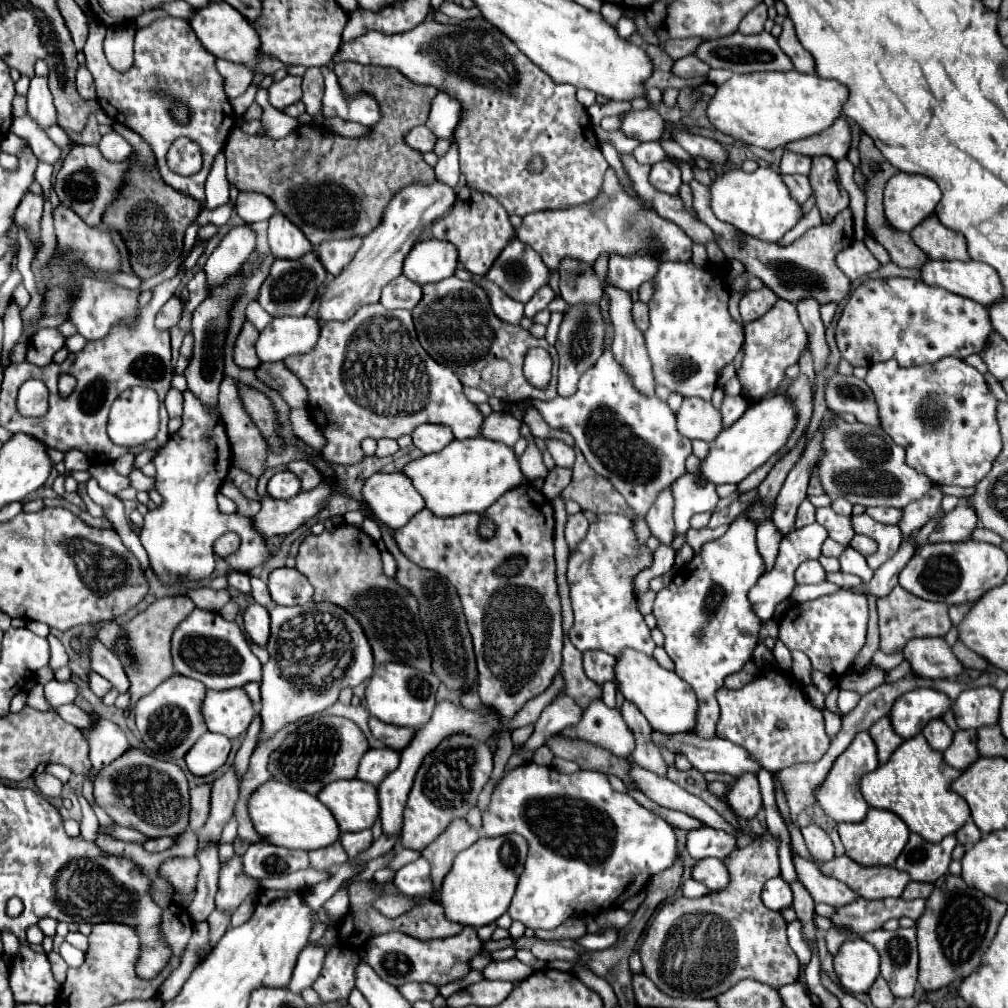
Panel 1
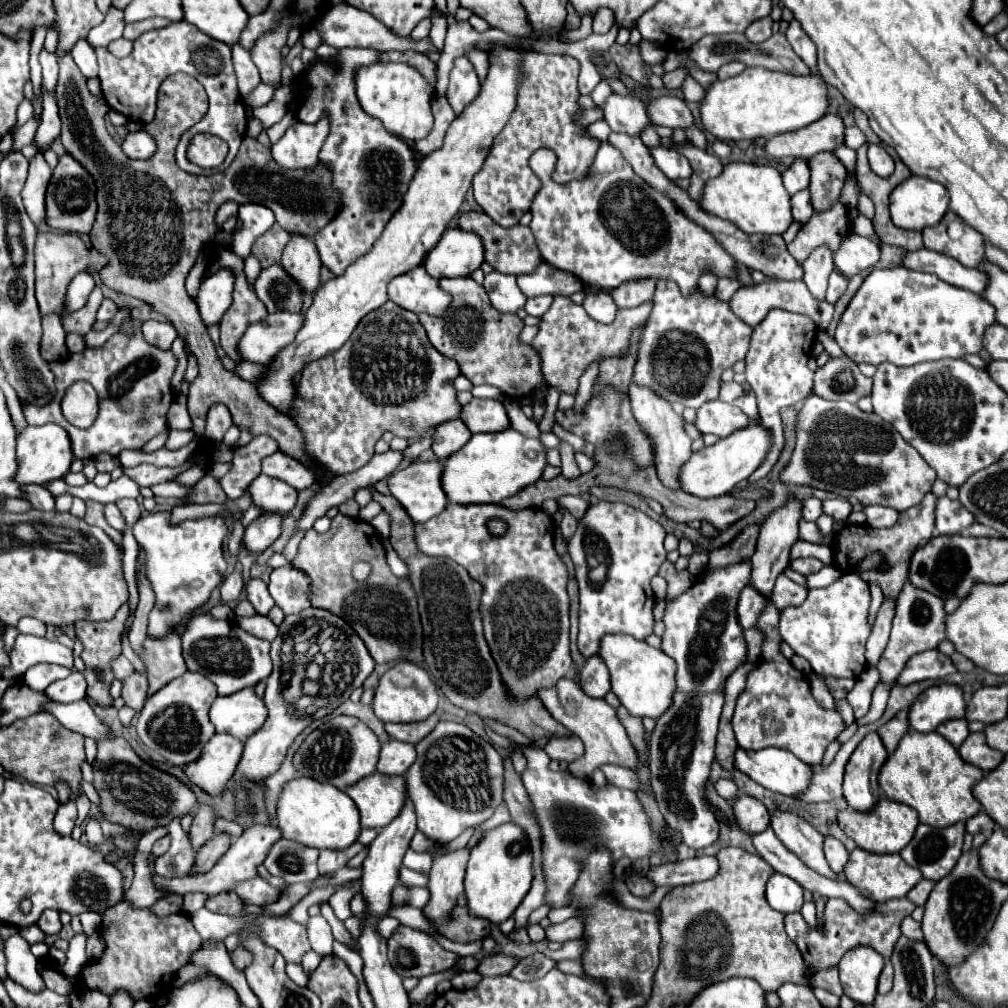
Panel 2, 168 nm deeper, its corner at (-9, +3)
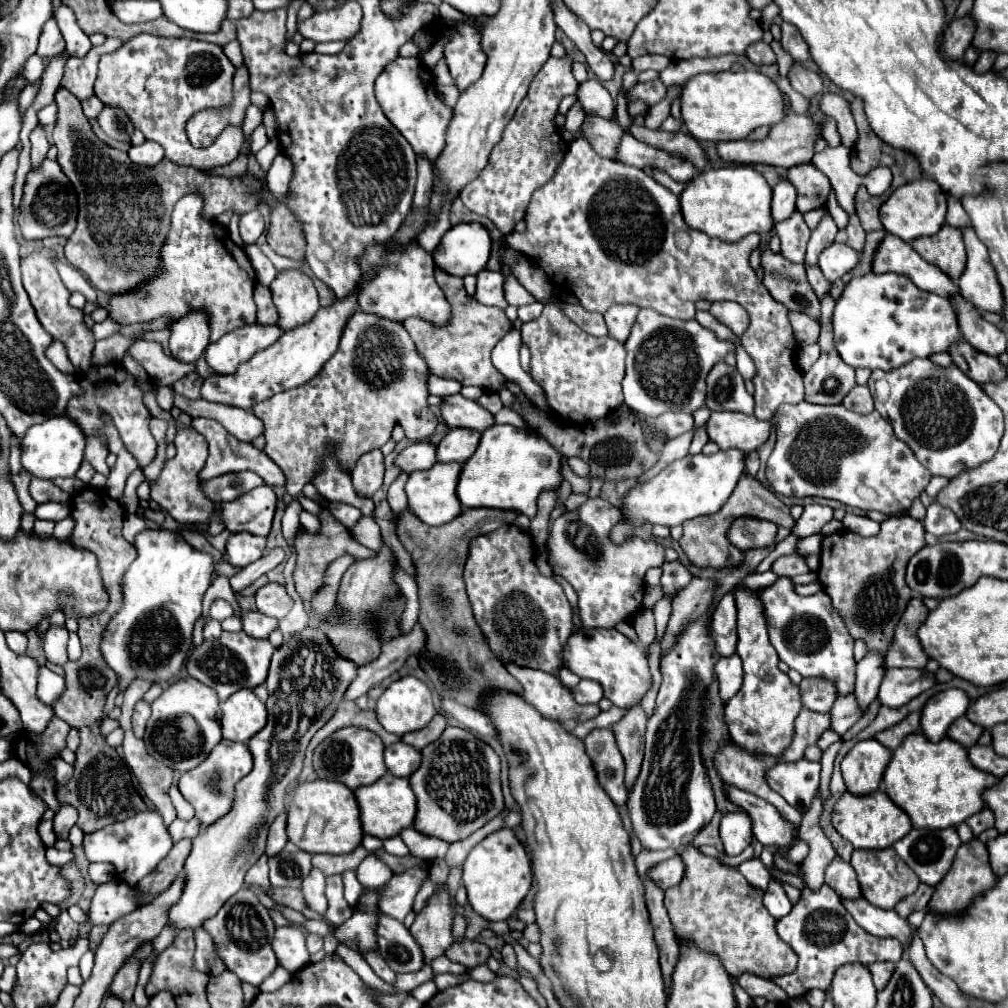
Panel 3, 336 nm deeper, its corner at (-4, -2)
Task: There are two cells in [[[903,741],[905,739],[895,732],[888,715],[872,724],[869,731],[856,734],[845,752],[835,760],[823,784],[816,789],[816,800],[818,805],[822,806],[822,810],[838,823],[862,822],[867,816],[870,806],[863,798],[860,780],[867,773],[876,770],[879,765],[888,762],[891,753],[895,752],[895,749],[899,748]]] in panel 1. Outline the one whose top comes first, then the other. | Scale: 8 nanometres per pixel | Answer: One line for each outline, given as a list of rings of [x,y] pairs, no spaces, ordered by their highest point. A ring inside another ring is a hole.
[[[888,715],[883,716],[883,718],[877,720],[875,724],[872,724],[868,733],[876,744],[879,765],[888,762],[891,753],[895,752],[895,749],[899,748],[901,743],[905,741],[905,739],[899,736],[899,734],[895,732],[895,729],[893,729],[891,719]]]
[[[862,731],[855,735],[855,739],[849,747],[837,757],[835,763],[823,784],[816,789],[816,800],[818,805],[822,806],[822,810],[835,822],[838,823],[856,823],[862,822],[867,816],[870,806],[863,798],[860,790],[860,780],[867,773],[876,770],[879,766],[877,759],[877,747],[873,739],[871,739],[868,731]]]

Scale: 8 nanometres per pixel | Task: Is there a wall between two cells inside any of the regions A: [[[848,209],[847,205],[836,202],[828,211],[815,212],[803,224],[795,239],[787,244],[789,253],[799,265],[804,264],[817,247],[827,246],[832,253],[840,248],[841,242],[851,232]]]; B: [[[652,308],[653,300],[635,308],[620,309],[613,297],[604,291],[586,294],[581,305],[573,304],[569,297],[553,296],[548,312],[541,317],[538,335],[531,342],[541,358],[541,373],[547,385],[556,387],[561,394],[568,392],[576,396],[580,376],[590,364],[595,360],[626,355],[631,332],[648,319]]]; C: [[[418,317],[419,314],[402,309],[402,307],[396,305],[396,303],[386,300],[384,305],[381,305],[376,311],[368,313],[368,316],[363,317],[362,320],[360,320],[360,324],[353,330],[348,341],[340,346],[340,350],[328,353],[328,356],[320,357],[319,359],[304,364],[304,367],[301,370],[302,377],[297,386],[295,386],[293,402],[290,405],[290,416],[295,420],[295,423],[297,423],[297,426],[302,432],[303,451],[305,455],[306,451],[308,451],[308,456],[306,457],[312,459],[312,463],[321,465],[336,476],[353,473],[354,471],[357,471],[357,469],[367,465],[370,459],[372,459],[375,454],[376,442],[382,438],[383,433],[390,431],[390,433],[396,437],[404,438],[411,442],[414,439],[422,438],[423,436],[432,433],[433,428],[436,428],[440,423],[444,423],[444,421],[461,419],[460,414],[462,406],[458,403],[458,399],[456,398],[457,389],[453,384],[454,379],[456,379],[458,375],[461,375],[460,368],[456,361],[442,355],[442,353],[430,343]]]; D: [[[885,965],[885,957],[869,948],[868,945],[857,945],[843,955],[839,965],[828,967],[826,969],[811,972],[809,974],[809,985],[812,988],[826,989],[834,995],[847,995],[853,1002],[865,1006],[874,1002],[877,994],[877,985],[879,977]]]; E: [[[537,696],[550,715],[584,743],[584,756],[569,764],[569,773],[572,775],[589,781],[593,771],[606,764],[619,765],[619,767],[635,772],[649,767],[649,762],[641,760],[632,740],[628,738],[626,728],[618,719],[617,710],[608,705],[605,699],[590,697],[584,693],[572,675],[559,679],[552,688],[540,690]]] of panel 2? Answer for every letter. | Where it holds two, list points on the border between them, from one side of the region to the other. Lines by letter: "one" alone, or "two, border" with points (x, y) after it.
A: one
B: two, border (581, 304), (581, 307), (592, 319), (601, 323), (610, 323), (618, 307)
C: one
D: two, border (837, 966), (839, 980), (843, 993)
E: one

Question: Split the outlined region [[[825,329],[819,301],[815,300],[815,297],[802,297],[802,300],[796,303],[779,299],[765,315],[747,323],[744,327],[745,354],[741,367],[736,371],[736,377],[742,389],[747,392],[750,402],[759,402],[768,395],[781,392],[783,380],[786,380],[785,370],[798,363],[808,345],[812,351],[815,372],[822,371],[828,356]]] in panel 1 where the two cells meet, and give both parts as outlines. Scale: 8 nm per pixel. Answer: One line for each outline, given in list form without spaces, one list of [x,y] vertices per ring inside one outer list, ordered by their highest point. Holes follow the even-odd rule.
[[[802,297],[796,302],[796,312],[799,315],[801,325],[808,334],[808,345],[812,351],[815,372],[824,369],[828,356],[828,345],[826,342],[825,329],[820,315],[819,301],[815,297]]]
[[[779,299],[765,315],[745,325],[744,336],[745,354],[736,377],[742,389],[747,392],[750,402],[754,403],[781,392],[783,380],[786,380],[785,370],[798,363],[808,346],[808,334],[801,325],[796,303]]]

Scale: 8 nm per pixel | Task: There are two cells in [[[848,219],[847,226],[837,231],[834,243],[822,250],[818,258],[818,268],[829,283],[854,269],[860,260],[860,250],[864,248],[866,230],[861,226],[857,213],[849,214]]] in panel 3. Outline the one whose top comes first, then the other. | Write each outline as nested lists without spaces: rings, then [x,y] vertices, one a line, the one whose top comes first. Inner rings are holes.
[[[857,213],[848,215],[849,223],[842,230],[837,231],[834,241],[846,244],[855,251],[864,248],[866,230],[860,224]]]
[[[834,241],[827,249],[822,250],[818,258],[818,268],[829,283],[835,282],[858,265],[860,251],[855,251],[846,244]]]

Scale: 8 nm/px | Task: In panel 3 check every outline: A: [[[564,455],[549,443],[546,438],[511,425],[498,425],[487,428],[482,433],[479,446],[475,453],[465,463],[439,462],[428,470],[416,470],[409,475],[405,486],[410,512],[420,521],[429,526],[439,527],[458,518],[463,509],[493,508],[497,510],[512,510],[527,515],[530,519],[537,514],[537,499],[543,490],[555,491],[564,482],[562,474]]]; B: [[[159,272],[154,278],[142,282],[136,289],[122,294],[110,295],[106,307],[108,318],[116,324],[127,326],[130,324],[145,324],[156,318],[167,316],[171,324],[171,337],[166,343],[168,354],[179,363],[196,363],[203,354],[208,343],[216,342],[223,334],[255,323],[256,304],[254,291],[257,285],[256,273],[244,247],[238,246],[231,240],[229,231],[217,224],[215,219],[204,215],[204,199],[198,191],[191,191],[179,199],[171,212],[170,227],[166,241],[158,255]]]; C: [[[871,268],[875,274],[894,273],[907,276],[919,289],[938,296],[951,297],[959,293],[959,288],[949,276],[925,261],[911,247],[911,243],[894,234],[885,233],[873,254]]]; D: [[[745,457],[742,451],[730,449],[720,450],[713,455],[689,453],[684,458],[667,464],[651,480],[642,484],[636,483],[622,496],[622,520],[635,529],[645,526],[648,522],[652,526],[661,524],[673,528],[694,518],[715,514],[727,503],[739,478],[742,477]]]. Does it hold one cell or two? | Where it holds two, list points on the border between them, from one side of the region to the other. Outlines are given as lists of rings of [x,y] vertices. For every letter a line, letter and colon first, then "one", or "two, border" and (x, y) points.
A: two, border (463, 463), (456, 486), (456, 496), (464, 508)
B: two, border (171, 325), (183, 315), (199, 310), (206, 315), (210, 341)
C: one
D: one

